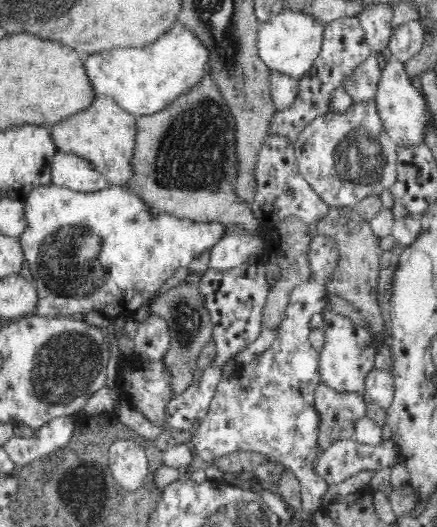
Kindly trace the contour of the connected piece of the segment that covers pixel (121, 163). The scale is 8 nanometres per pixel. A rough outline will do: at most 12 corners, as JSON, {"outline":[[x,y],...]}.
{"outline":[[98,95],[52,130],[107,183],[136,176],[138,118]]}

